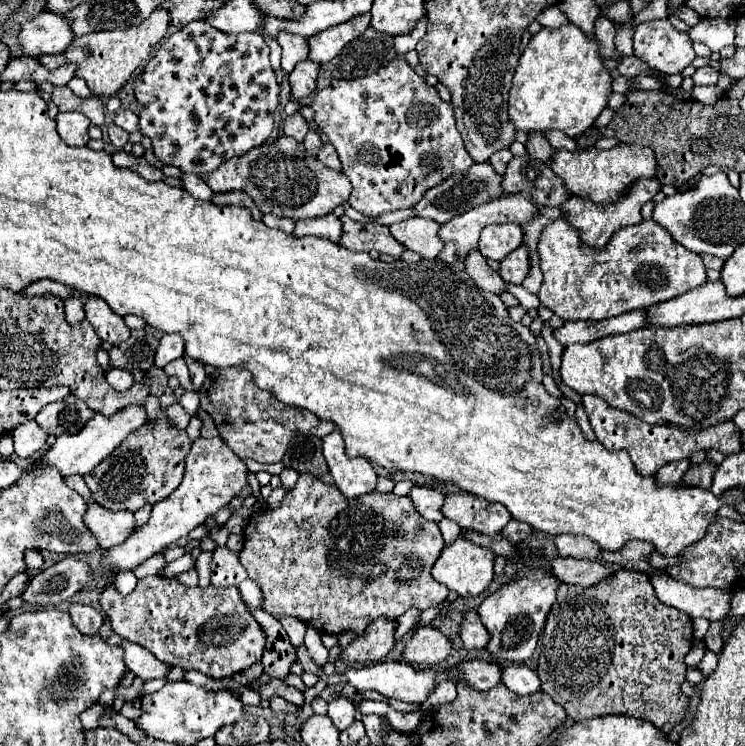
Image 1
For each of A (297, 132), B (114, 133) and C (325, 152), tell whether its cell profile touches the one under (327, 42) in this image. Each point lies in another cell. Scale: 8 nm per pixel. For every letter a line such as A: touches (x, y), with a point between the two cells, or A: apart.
A: apart
B: apart
C: apart

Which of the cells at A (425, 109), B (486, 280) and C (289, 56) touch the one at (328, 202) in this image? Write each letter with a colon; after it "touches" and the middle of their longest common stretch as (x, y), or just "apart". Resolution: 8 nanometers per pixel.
A: touches (350, 182)
B: apart
C: apart

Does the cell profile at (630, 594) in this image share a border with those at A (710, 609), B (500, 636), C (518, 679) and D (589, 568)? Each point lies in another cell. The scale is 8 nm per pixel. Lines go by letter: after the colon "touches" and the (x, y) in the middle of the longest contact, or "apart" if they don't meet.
A: touches (666, 603)
B: touches (548, 613)
C: touches (539, 679)
D: touches (590, 585)

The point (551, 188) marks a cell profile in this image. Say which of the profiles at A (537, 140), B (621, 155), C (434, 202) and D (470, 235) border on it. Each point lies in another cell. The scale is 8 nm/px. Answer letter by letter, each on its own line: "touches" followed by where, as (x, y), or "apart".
A: touches (537, 159)
B: touches (559, 178)
C: touches (501, 185)
D: touches (529, 193)

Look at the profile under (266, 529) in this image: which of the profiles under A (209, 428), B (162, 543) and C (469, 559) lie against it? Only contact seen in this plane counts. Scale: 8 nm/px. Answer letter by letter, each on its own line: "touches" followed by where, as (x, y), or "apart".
A: apart
B: apart
C: touches (433, 576)

